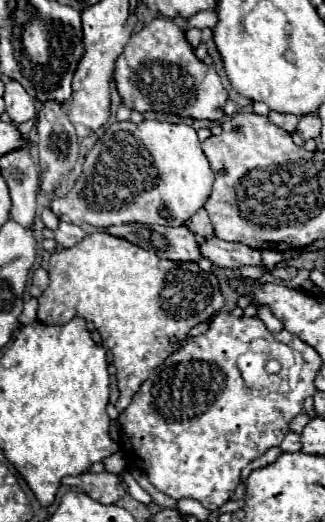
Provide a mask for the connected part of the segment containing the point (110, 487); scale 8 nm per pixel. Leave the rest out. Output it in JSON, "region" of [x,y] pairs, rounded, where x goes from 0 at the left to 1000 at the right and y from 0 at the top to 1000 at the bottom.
{"region":[[[332,902],[314,906],[258,906],[240,914],[203,914],[197,929],[222,929],[222,933],[246,933],[252,941],[265,941],[283,956],[338,967],[357,964],[382,952],[388,937],[382,937],[382,921],[363,910],[345,910]]]}

